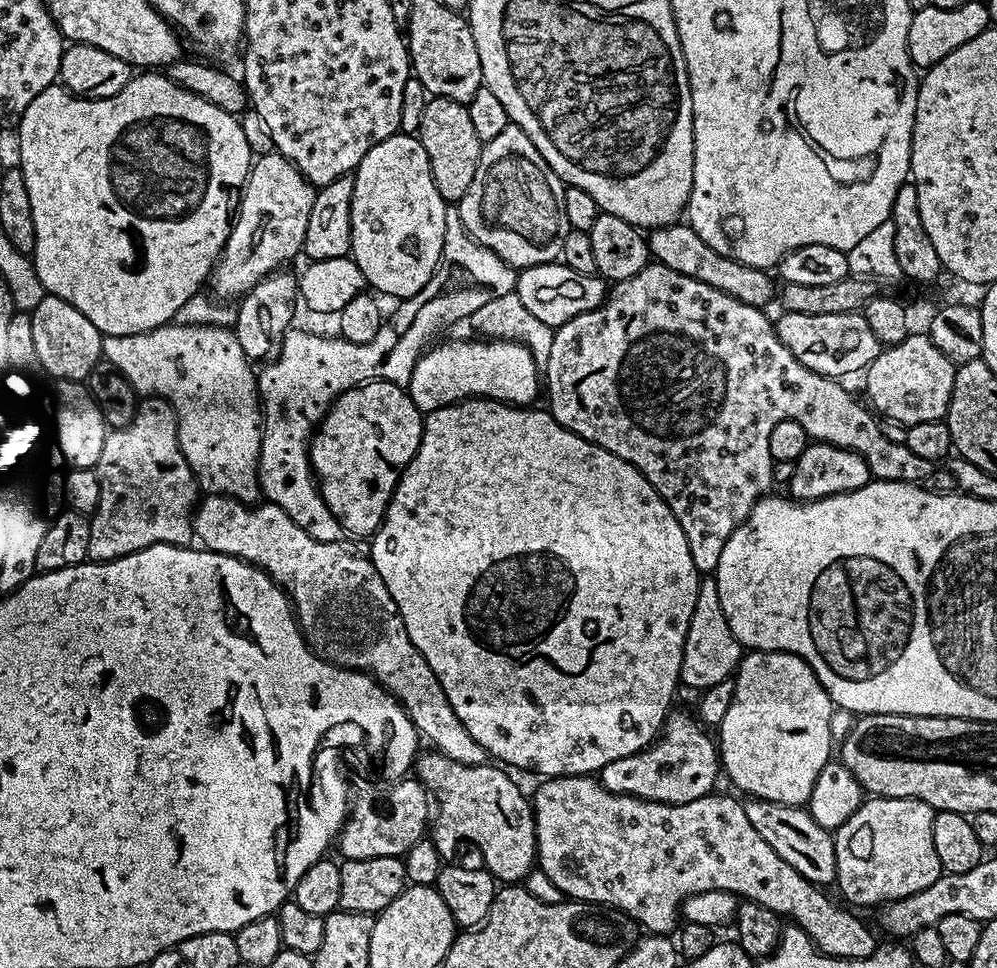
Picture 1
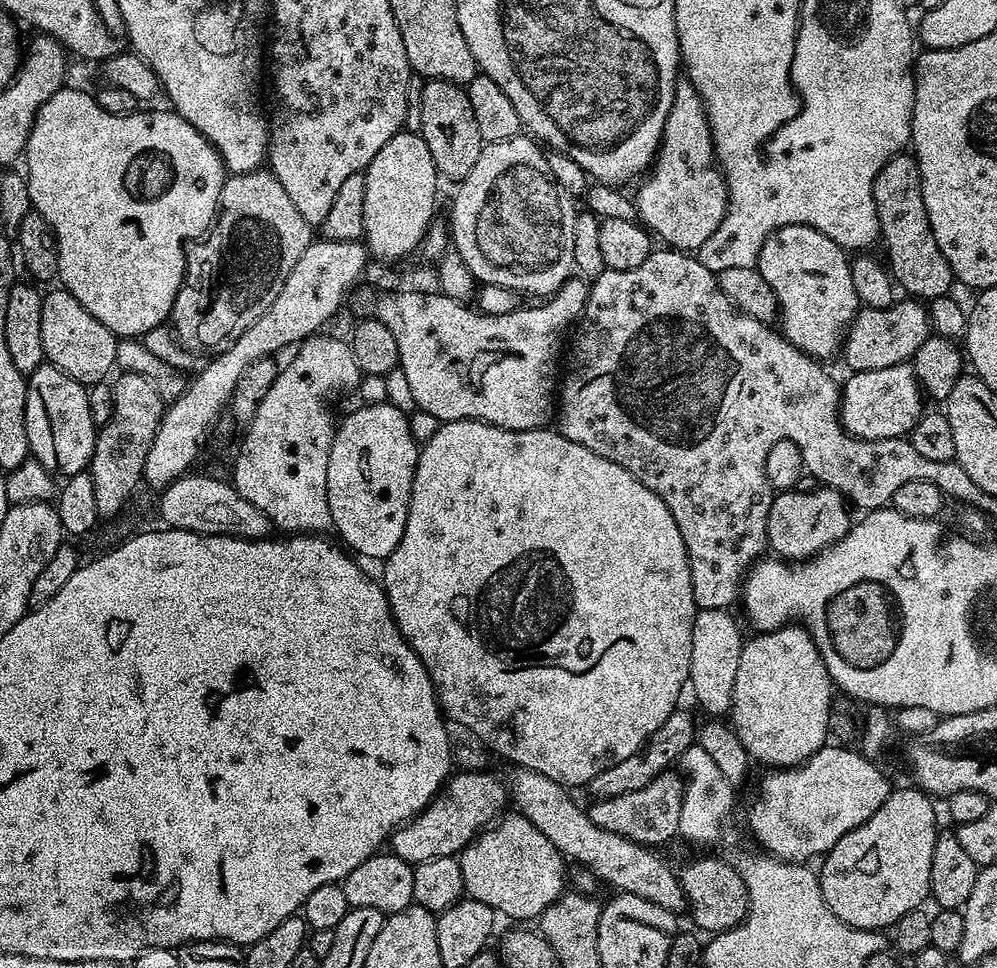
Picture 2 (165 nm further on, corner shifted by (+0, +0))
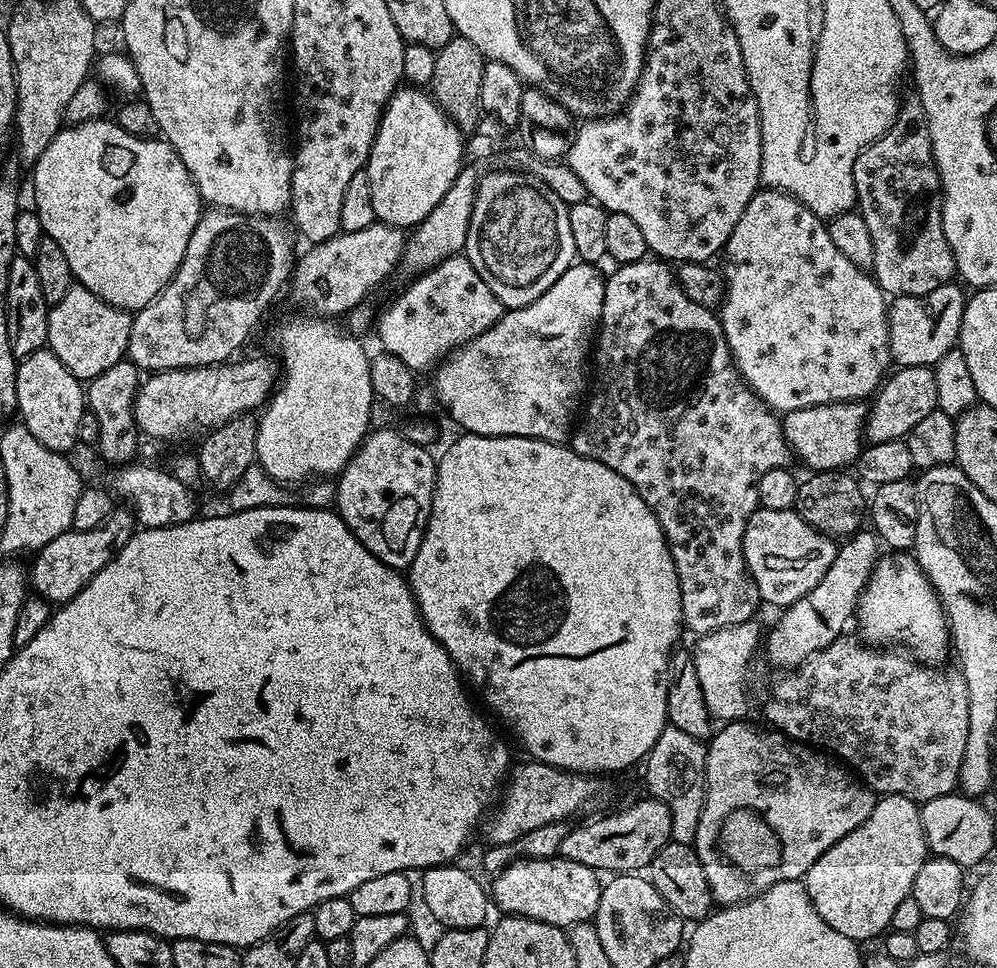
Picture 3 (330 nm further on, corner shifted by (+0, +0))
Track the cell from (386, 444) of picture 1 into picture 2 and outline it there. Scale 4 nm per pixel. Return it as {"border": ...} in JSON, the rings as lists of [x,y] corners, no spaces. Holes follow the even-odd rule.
{"border":[[[390,402],[383,403],[356,408],[336,424],[330,466],[326,466],[333,529],[340,531],[339,539],[357,557],[369,556],[377,562],[396,549],[406,530],[418,455],[418,440],[416,444],[412,437],[409,417]]]}

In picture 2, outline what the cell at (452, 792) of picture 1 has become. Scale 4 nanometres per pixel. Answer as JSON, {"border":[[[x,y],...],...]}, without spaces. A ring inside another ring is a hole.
{"border":[[[501,815],[491,829],[492,837],[488,840],[488,884],[482,885],[474,896],[493,905],[499,915],[501,912],[504,916],[520,920],[516,922],[532,922],[565,891],[566,857],[525,816],[508,815]]]}

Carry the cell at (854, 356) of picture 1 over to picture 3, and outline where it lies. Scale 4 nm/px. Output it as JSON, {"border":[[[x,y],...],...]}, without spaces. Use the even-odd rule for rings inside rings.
{"border":[[[956,282],[938,286],[930,294],[895,297],[888,306],[888,345],[892,360],[902,368],[935,366],[942,354],[957,347],[965,303],[965,289]]]}

